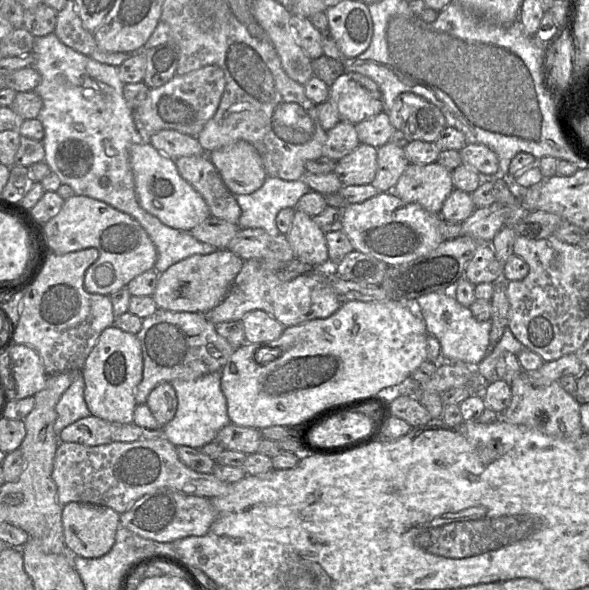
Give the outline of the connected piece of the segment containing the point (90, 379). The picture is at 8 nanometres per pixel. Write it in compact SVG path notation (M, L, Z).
M115 325L106 328L87 357L81 373L85 381L84 399L91 415L109 422L133 423L136 389L143 377L143 353L136 335Z

